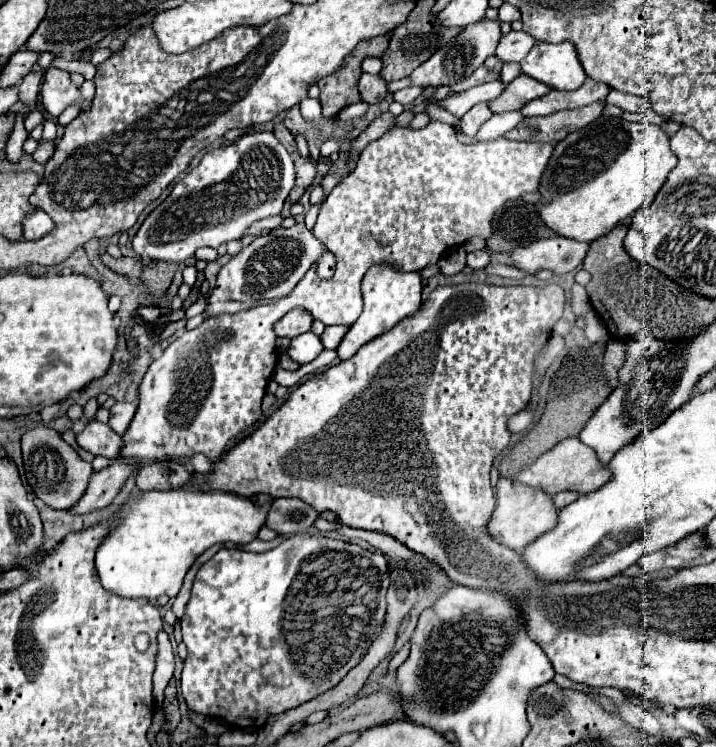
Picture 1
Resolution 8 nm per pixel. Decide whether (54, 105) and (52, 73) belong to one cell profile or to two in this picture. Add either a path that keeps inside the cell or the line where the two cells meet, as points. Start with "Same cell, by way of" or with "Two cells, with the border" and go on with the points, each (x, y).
Same cell, by way of (47, 89)

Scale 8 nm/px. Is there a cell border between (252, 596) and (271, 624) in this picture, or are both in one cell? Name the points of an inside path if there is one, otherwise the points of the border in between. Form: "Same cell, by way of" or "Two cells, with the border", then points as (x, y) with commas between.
Same cell, by way of (259, 612)

